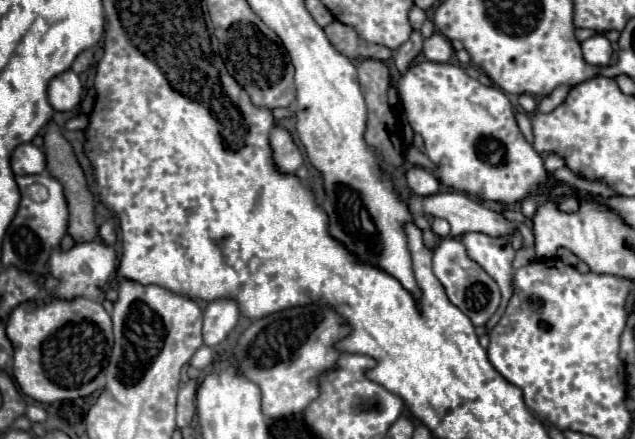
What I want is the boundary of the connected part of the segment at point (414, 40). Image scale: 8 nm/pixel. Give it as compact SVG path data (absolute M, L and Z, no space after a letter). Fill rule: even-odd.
M413 32L411 38L399 50L393 52L393 62L395 62L397 70L405 72L411 66L411 62L419 56L421 48L423 48L423 36L421 36L421 32Z

